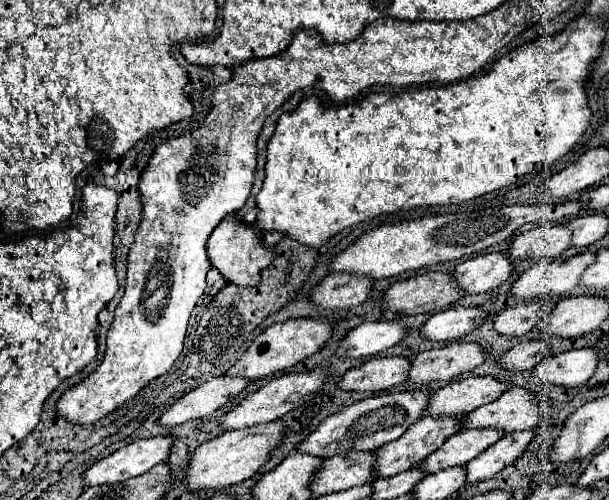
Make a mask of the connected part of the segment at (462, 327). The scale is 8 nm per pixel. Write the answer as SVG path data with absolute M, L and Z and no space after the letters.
M453 306L449 310L437 312L427 320L421 328L419 334L421 338L427 338L429 342L453 342L461 340L465 334L475 330L485 318L483 308L461 308Z

